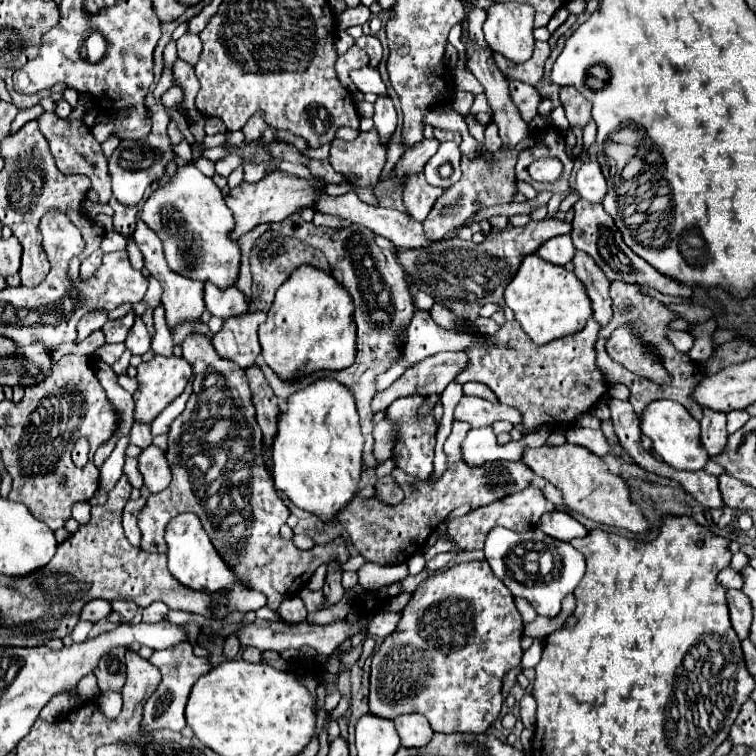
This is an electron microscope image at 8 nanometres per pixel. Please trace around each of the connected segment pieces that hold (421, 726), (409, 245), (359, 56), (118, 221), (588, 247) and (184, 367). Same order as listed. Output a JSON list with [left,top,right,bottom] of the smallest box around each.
[[395,713,433,747],[317,191,433,249],[337,45,367,81],[109,197,137,237],[573,201,693,299],[133,355,191,425]]

